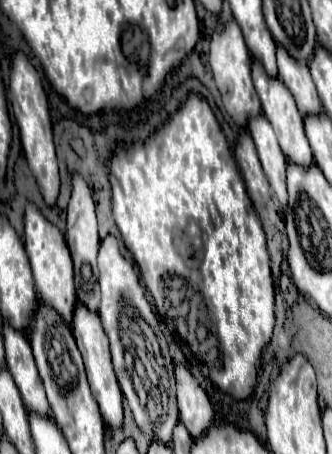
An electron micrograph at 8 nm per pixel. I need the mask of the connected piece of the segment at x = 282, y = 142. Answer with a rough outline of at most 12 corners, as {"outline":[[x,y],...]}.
{"outline":[[253,61],[263,115],[289,163],[313,165],[293,95]]}

